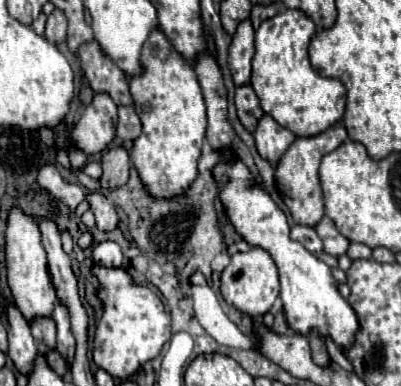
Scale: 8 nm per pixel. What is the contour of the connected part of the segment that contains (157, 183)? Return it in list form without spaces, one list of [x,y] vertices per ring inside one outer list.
[[[161,30],[151,32],[143,46],[143,76],[129,80],[135,110],[143,122],[143,134],[131,148],[131,162],[153,198],[173,198],[185,194],[197,178],[197,162],[205,140],[205,102],[193,66],[175,52]]]

